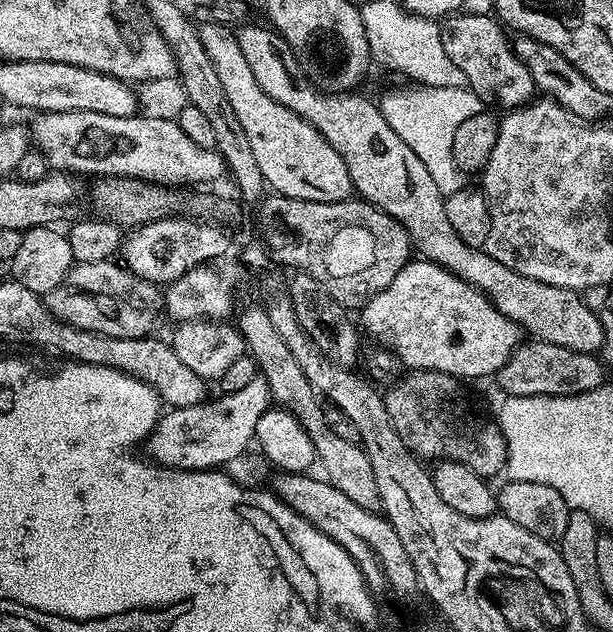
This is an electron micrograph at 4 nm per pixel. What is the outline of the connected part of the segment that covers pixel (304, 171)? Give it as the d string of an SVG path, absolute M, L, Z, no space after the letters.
M210 19L198 26L199 38L205 47L205 55L209 55L209 63L213 63L213 71L217 71L217 79L221 79L221 88L229 99L229 107L237 114L241 122L241 131L245 131L245 139L253 146L253 159L257 159L257 167L261 167L261 175L268 186L271 185L281 197L305 199L317 203L333 203L346 201L352 196L353 186L349 179L349 171L345 167L345 159L333 151L333 147L305 119L293 115L289 107L281 107L277 99L269 99L265 91L261 91L261 83L253 76L249 62L241 51L241 43L234 32L227 30L226 24Z

